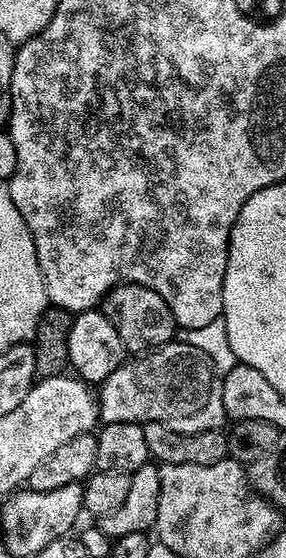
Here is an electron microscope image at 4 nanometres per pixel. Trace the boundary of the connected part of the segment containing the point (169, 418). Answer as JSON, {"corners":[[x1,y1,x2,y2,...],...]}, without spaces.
{"corners":[[174,340,163,344,157,350,150,350,132,360,122,362,119,368,115,368,115,372,111,372,111,376,100,382,99,418,102,423,157,422,164,429,184,434,221,430,227,422,223,408,221,380,222,375,204,352,192,347,191,344]]}

